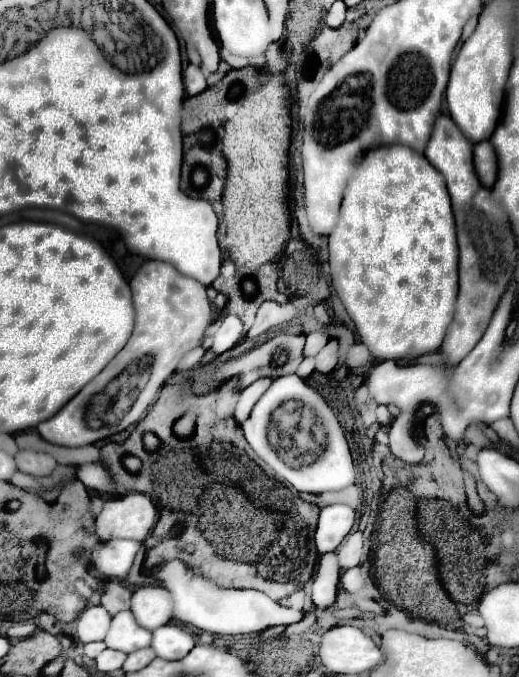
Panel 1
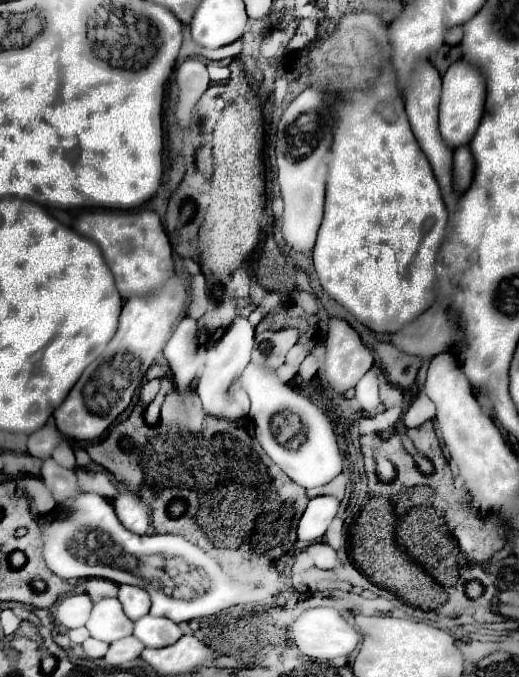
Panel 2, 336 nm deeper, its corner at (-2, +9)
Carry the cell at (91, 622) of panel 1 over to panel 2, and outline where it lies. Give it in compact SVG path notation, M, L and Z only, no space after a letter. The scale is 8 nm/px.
M72 594L60 598L52 608L52 618L56 624L64 624L66 628L80 628L86 624L94 602L88 594Z

